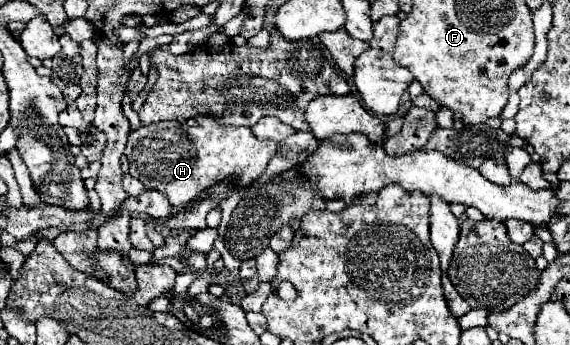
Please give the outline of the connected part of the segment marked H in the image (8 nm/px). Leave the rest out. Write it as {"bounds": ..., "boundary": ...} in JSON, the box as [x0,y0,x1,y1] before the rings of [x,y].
{"bounds":[125,115,277,205],"boundary":[[[201,115],[197,117],[197,125],[159,121],[139,127],[129,133],[125,157],[129,161],[129,175],[141,179],[149,189],[161,189],[161,193],[167,193],[171,205],[185,205],[203,189],[209,189],[213,183],[231,175],[237,175],[245,185],[257,181],[277,151],[277,141],[257,141],[249,127],[221,125],[217,117]]]}

